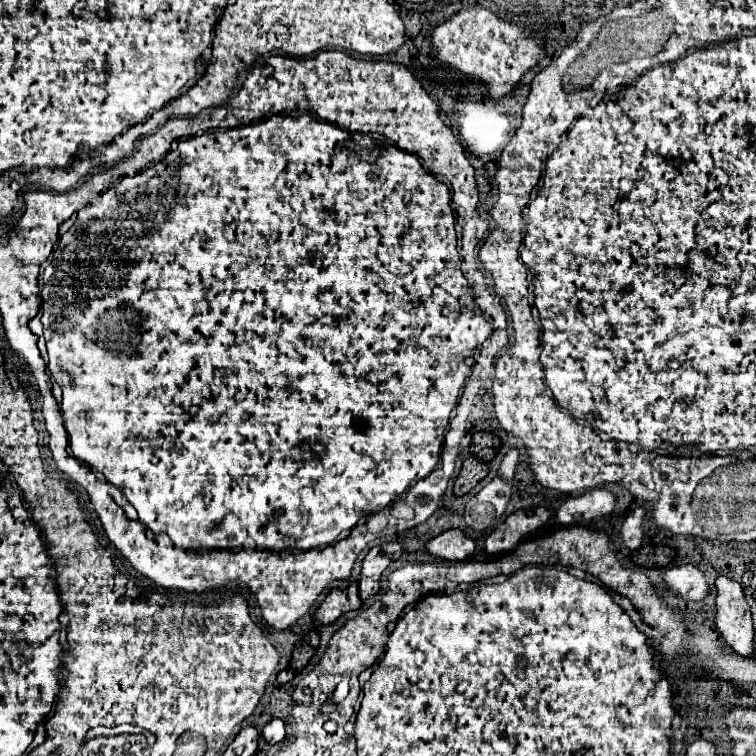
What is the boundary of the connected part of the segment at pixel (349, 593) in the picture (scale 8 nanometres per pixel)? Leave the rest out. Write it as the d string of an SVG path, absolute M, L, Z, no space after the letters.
M350 583L346 589L332 589L312 617L314 617L314 623L332 625L340 615L360 607L362 607L362 601L358 597L358 587L356 583Z

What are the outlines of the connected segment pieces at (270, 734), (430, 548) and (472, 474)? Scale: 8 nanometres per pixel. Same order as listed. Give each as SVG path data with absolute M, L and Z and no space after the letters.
M272 719L264 729L262 729L262 737L266 739L266 743L274 745L274 743L280 743L286 735L286 725L282 719Z
M450 529L426 543L426 551L446 561L464 561L474 551L474 541L460 529Z
M468 457L460 469L460 475L456 477L456 483L454 483L454 495L456 497L462 497L466 495L478 481L482 481L484 477L488 475L488 465L474 459L474 457Z

